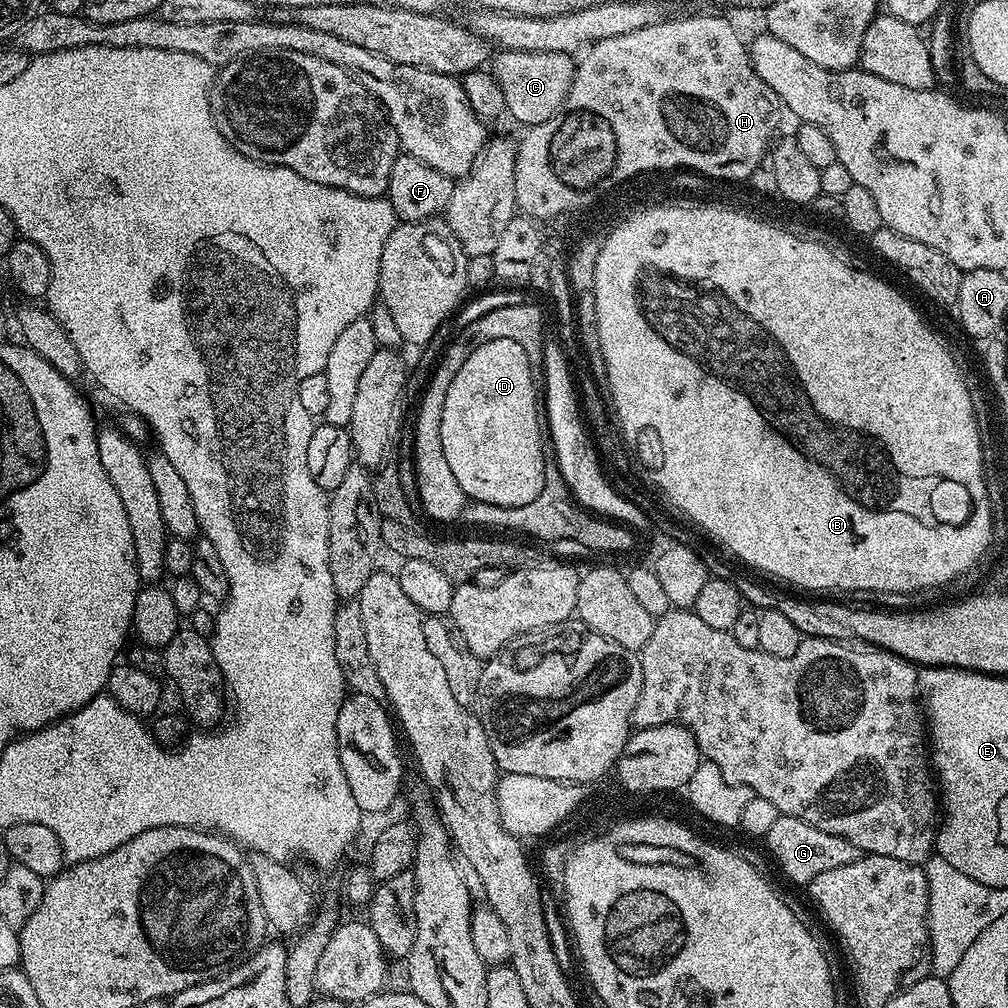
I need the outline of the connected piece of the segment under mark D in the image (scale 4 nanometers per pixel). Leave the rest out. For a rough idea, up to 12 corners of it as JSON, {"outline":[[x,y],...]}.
{"outline":[[486,342],[442,406],[469,501],[542,494],[526,350]]}

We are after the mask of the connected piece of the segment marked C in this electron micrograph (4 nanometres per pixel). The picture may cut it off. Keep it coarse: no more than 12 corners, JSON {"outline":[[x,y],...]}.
{"outline":[[509,52],[490,71],[506,113],[541,124],[566,102],[571,52]]}

